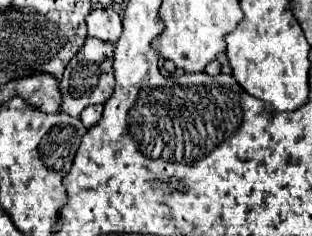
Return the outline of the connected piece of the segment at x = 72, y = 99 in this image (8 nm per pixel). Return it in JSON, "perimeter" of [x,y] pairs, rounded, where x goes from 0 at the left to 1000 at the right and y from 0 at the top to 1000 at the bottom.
{"perimeter":[[[282,153],[269,195],[218,263],[205,322],[192,339],[192,381],[199,381],[199,407],[205,407],[199,475],[212,475],[224,492],[256,492],[256,475],[276,449],[340,432],[359,407],[365,356],[372,356],[365,305],[359,305],[359,263],[365,263],[365,186]]]}

